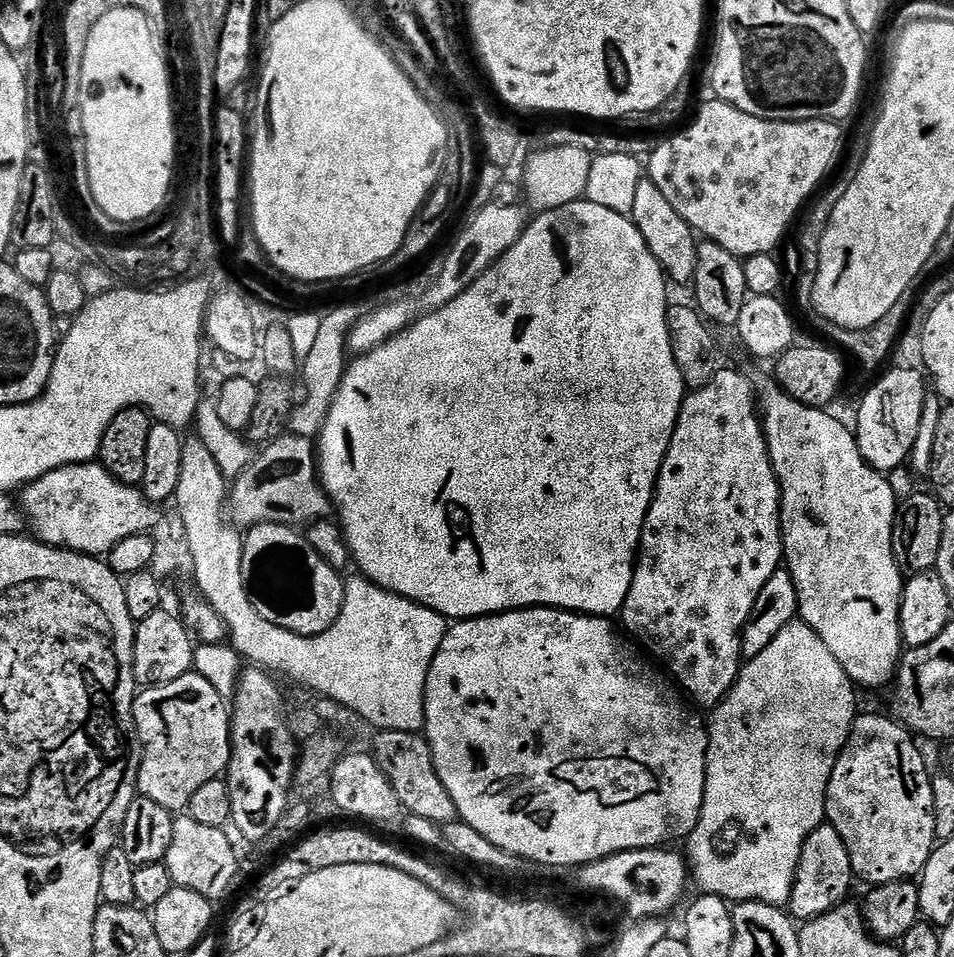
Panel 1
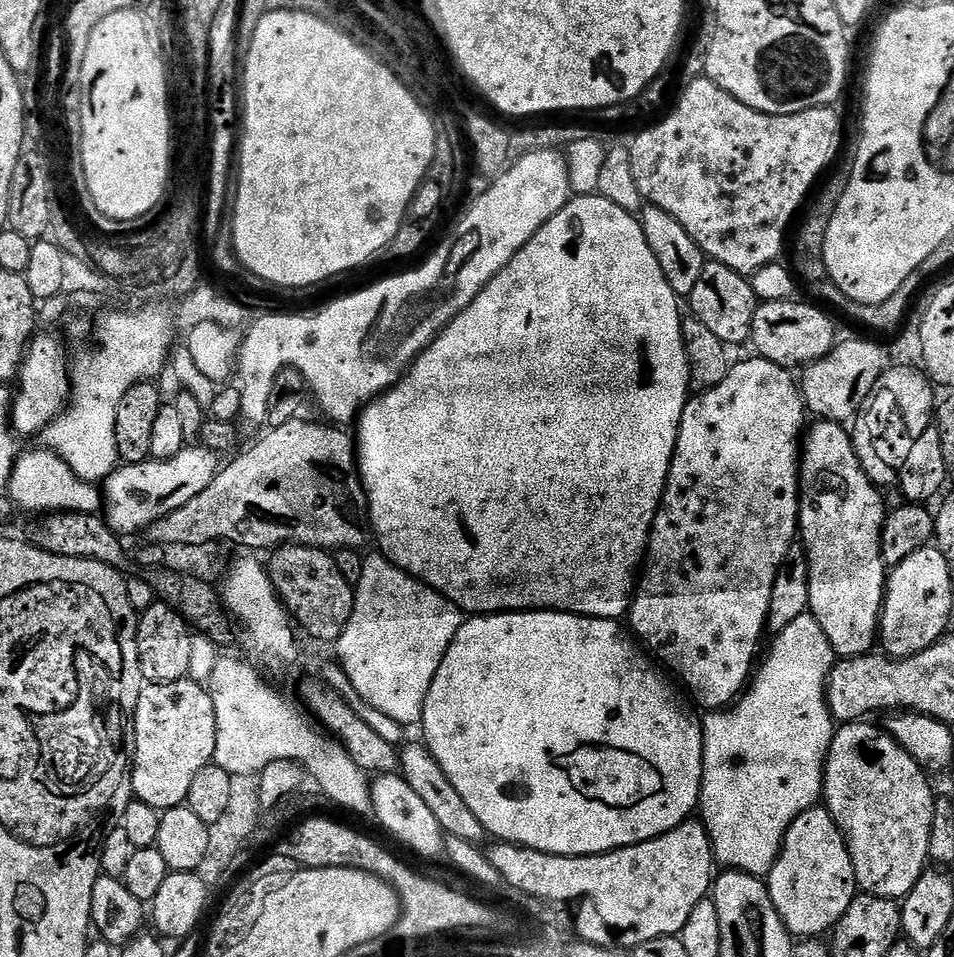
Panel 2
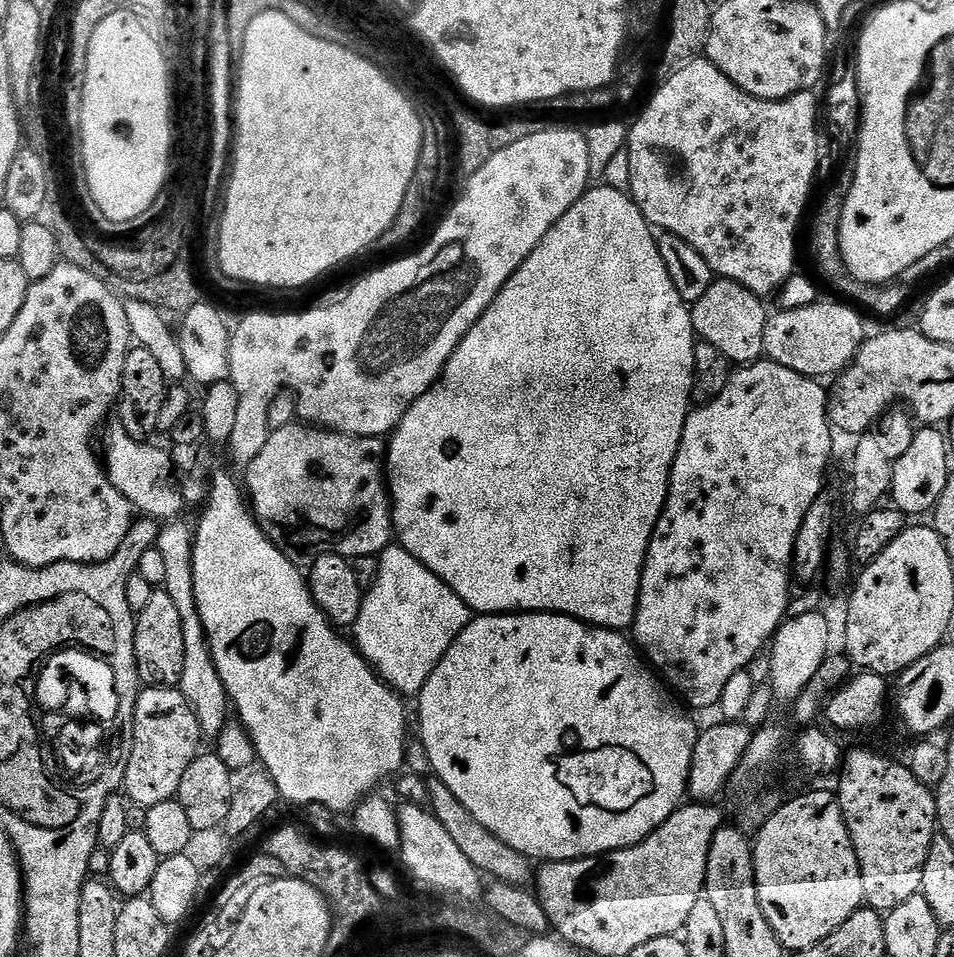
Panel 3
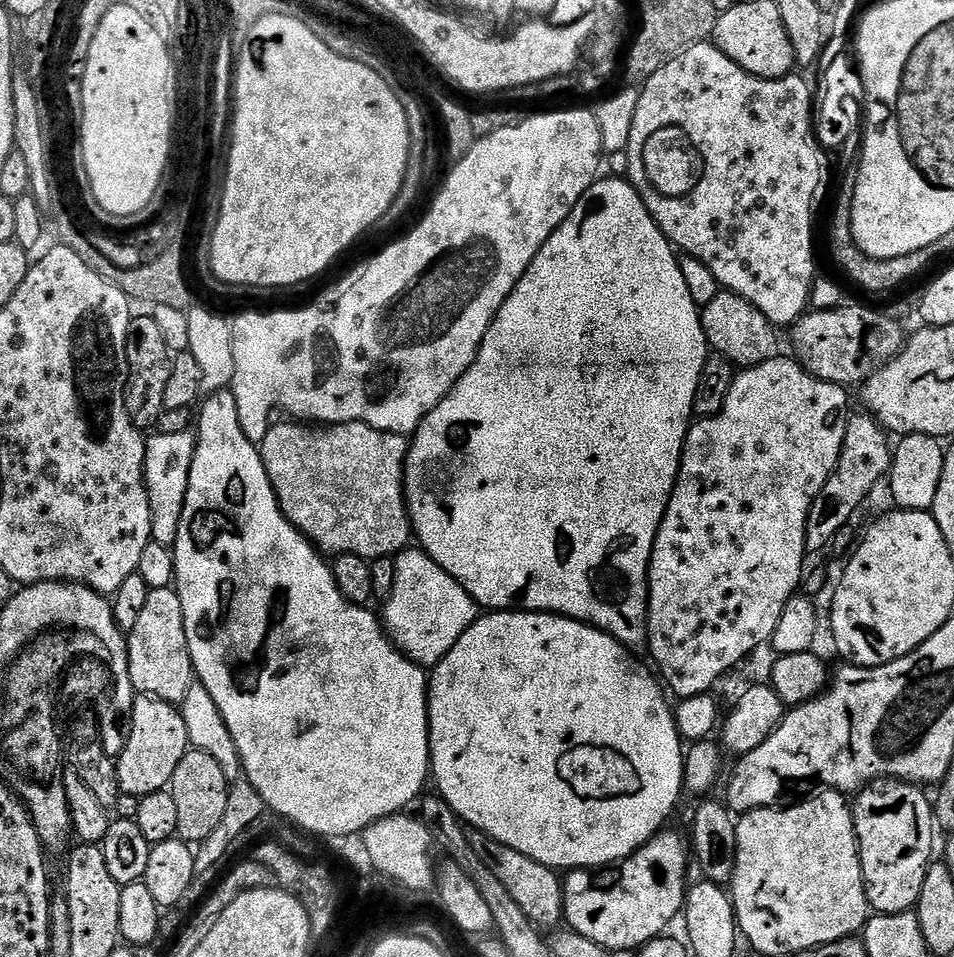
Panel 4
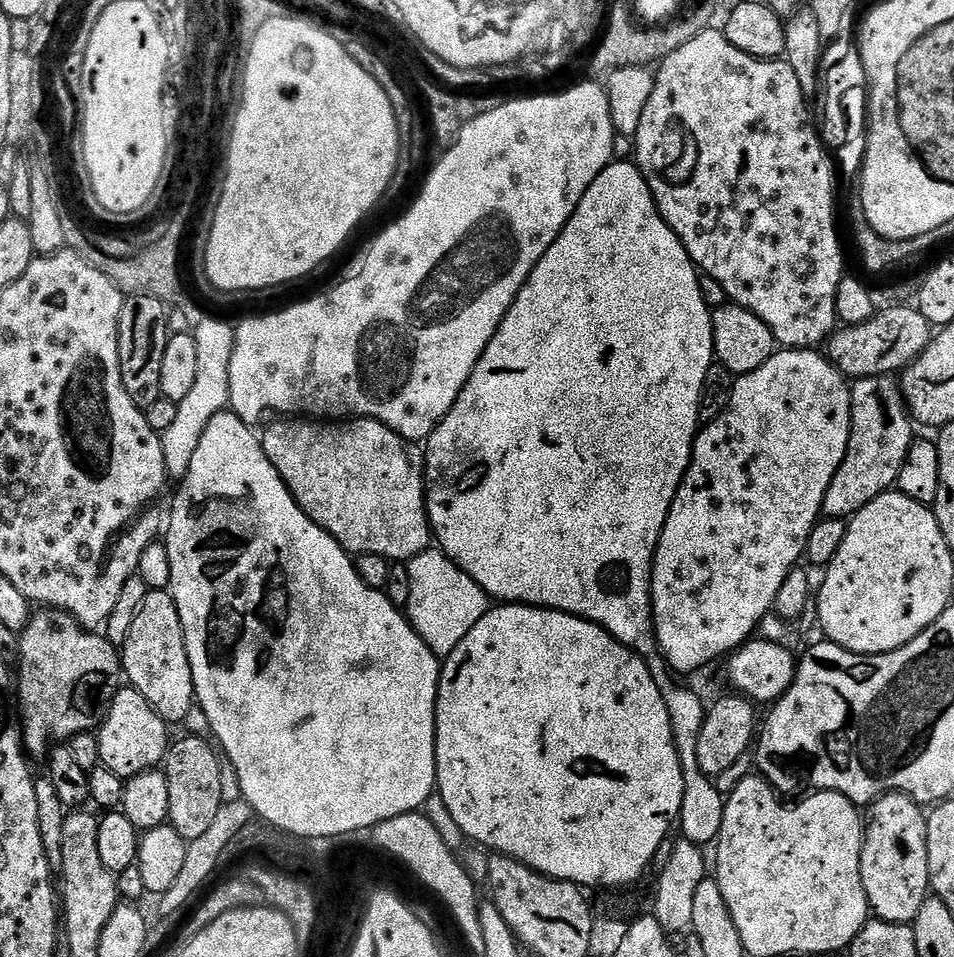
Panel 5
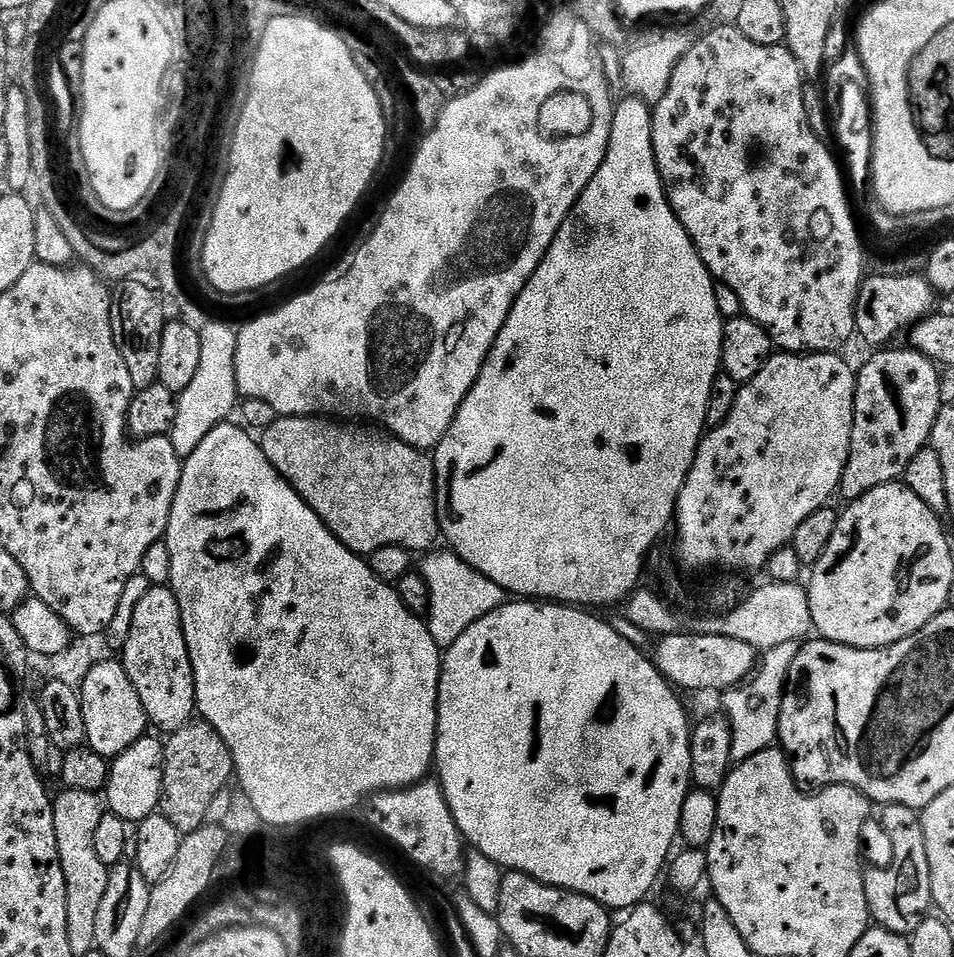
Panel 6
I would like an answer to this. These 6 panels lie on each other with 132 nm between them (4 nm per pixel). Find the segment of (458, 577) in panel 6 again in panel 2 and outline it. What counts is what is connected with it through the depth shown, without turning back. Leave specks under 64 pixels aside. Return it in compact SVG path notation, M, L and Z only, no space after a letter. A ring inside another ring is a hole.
M379 550L364 556L362 579L354 586L354 591L356 597L350 622L346 622L342 634L334 642L335 659L346 672L354 690L370 706L405 726L419 725L424 718L430 682L434 682L434 674L438 674L438 666L442 666L442 658L446 658L446 650L450 642L454 642L454 634L458 634L463 626L465 613L438 590L394 566Z

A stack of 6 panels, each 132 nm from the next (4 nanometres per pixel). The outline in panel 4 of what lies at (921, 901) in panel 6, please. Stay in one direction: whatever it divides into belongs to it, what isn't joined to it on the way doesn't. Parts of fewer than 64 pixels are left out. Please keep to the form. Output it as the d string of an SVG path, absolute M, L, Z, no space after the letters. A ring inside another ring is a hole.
M876 780L860 789L852 804L856 841L860 844L864 889L869 909L873 913L885 916L915 909L918 894L922 894L922 882L926 882L926 870L934 860L932 847L936 844L936 832L938 833L933 801L929 797L927 800L924 792L923 787L907 780Z

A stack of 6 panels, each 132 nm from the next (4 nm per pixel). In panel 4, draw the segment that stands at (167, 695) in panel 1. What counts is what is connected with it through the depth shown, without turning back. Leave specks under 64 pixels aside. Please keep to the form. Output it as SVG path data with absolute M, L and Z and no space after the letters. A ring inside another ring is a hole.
M137 695L132 702L128 741L124 743L122 754L115 761L120 791L126 796L149 796L155 792L163 792L171 785L174 770L178 770L178 762L190 751L186 722L182 722L179 707L170 702L162 702L153 696Z

